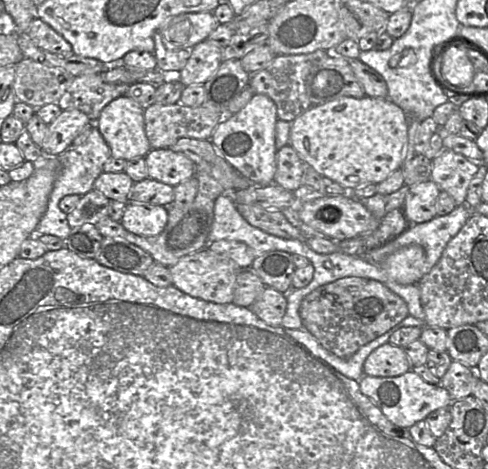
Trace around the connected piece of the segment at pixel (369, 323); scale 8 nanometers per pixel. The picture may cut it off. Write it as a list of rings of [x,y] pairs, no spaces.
[[[345,277],[319,286],[300,305],[302,329],[311,333],[323,348],[341,358],[351,357],[362,346],[389,331],[408,315],[407,304],[402,298],[380,282],[361,277]]]

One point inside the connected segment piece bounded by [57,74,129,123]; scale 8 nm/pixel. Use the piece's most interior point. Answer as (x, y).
(87, 93)

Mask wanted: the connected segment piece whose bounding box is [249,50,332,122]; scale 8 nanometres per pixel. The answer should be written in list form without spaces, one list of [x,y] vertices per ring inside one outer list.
[[[317,50],[308,54],[276,55],[265,68],[250,74],[249,86],[255,94],[267,95],[275,102],[278,119],[292,122],[313,106],[306,93],[305,80],[310,70],[329,55],[332,55],[332,51]]]

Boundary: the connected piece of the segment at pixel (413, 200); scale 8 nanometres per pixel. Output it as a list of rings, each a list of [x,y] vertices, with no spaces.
[[[431,179],[409,187],[402,209],[408,223],[421,224],[436,217],[439,193]]]

